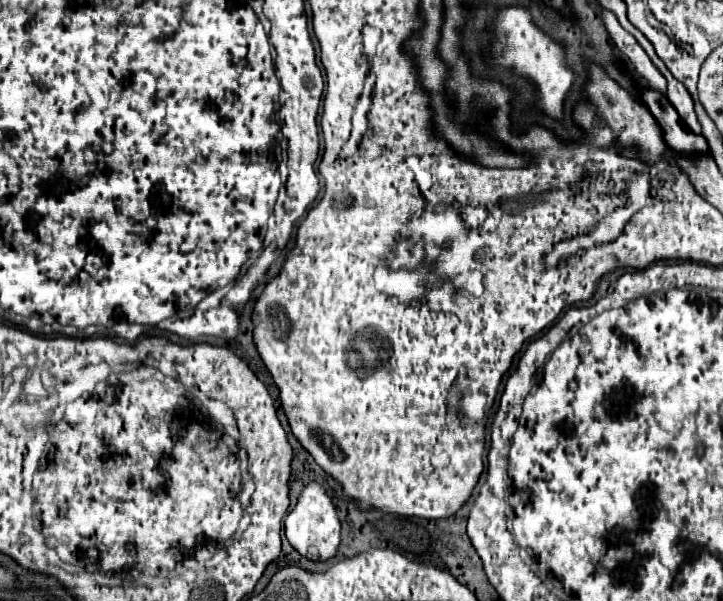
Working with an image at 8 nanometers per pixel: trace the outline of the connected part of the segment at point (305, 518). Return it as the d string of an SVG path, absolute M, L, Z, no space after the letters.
M310 480L302 486L296 506L286 516L284 534L286 534L288 542L302 556L308 556L310 560L328 560L336 554L338 544L340 544L340 520L336 514L336 506L332 504L332 498L328 496L328 492L322 484Z

